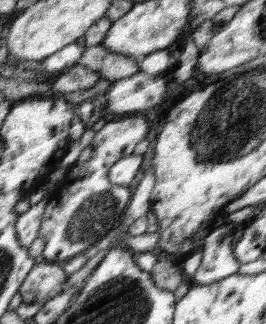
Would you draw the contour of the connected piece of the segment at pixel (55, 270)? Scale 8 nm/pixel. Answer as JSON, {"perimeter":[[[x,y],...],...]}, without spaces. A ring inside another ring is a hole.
{"perimeter":[[[38,260],[36,267],[33,267],[25,283],[21,285],[19,295],[21,295],[22,302],[41,304],[41,302],[50,301],[62,291],[66,291],[63,289],[63,284],[66,283],[67,277],[63,265]]]}

